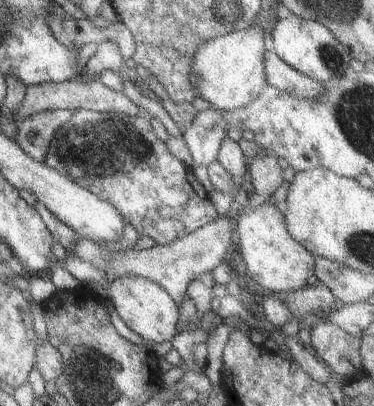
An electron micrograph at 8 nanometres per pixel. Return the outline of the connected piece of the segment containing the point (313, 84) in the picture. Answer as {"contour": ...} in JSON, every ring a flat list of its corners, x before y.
{"contour":[[270,47,264,53,263,65,267,86,273,86,275,89,296,98,305,99,315,99,324,92,320,81,309,79,283,63]]}

